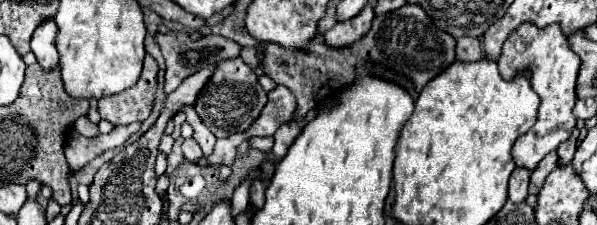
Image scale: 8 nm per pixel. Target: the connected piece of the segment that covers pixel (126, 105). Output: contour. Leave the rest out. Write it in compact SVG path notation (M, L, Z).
M146 56L144 70L138 84L116 96L102 98L98 102L100 116L112 122L114 126L146 120L152 112L152 102L156 92L156 74L158 74L156 60L152 60L152 56Z

